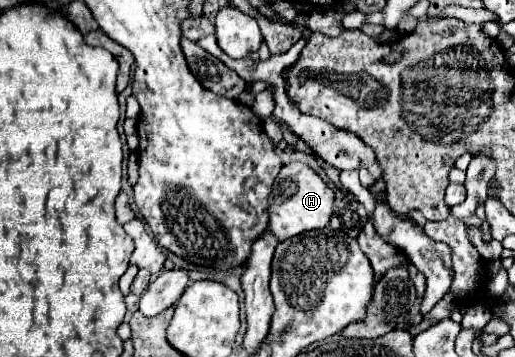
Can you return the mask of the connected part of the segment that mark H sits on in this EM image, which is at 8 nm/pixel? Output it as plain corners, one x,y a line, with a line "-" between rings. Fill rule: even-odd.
303,162
285,164
279,176
275,178
269,196
269,218
271,218
269,230
277,236
277,240
287,240
307,230
321,230
329,224
329,218
333,214
333,200
335,200
333,190
307,164

